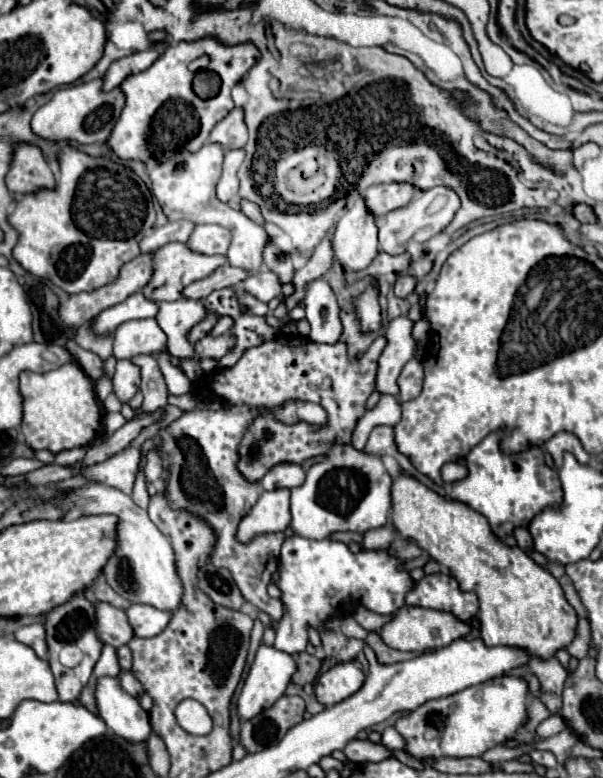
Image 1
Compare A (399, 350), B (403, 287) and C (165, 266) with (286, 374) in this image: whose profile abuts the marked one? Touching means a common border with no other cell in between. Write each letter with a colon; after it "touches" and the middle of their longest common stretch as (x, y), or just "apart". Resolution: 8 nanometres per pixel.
A: touches (377, 361)
B: apart
C: apart

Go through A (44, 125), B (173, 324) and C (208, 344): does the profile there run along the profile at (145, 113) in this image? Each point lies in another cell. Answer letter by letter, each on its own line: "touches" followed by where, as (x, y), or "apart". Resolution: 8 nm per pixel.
A: touches (119, 114)
B: apart
C: apart

